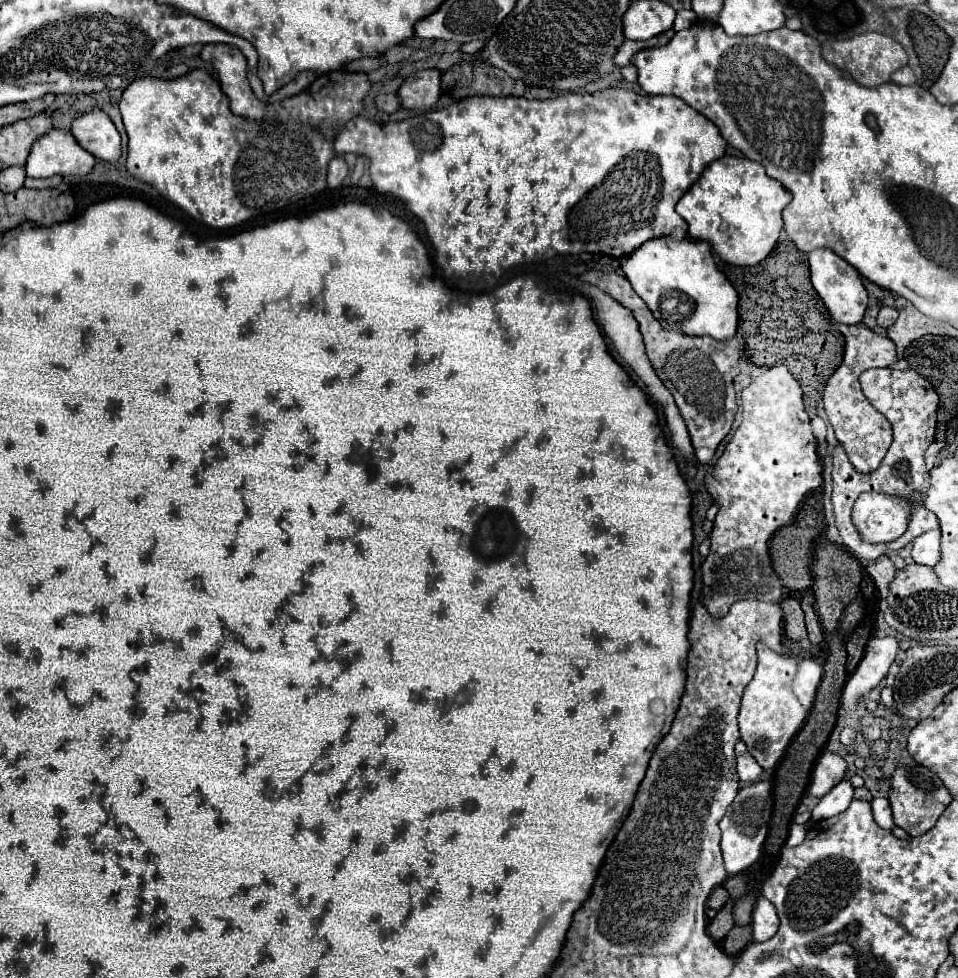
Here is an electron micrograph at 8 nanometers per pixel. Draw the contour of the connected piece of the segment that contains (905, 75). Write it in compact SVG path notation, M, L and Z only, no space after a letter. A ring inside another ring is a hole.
M908 65L904 69L898 69L890 79L898 85L914 85L916 83L916 75L912 73L912 69Z

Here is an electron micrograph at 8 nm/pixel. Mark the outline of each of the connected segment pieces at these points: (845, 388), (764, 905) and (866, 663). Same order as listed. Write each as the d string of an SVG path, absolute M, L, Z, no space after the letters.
M864 323L840 325L840 333L846 339L844 361L824 387L824 395L822 395L824 411L834 427L836 439L844 445L852 465L856 465L856 469L860 473L872 473L884 459L886 451L890 449L892 427L890 427L888 419L870 405L870 401L866 399L866 395L860 389L858 377L860 377L860 373L874 369L874 367L890 367L892 363L896 363L898 353L896 353L894 341L872 333L872 329L868 329Z
M764 897L758 899L752 913L752 935L754 941L768 941L778 931L778 915L770 901Z
M872 637L868 641L866 655L862 657L856 673L850 677L842 693L842 707L848 713L854 713L860 699L878 687L878 683L886 677L896 653L898 641L894 637Z

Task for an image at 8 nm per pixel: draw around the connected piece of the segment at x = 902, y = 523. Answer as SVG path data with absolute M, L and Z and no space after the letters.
M862 493L854 505L852 517L866 541L886 543L906 531L910 513L908 499L880 493Z

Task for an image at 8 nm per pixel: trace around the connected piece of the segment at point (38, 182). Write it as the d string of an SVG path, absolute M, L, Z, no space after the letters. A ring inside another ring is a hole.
M56 175L56 177L50 177L50 179L26 179L24 187L30 187L30 189L52 189L52 187L58 187L62 183L62 177Z

